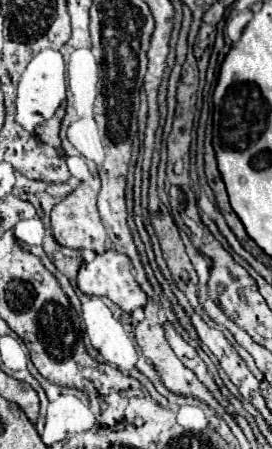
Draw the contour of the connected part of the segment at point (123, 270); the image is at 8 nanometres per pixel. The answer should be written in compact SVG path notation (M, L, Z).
M106 251L102 255L98 255L94 261L84 263L78 271L78 287L86 293L86 295L98 295L98 297L108 297L110 301L114 301L120 309L124 309L126 313L132 313L138 307L146 305L146 293L140 289L136 277L132 275L132 263L128 259L128 255L118 253L118 251Z

